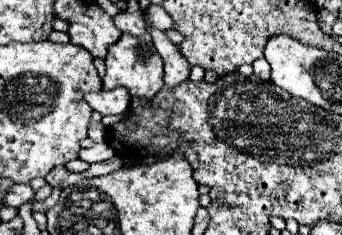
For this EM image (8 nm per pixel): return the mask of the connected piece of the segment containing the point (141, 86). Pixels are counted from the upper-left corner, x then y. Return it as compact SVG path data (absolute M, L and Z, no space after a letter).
M123 33L117 43L109 47L109 53L105 57L107 73L103 77L103 89L115 89L115 87L125 87L129 89L131 97L141 97L141 99L153 99L161 87L163 87L163 61L153 45L151 35L129 35Z

